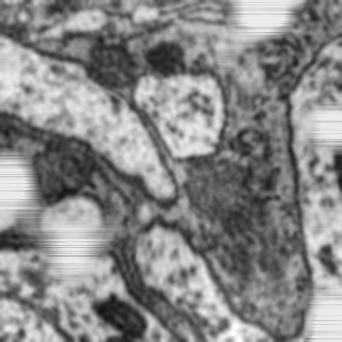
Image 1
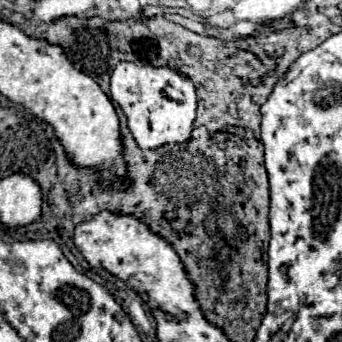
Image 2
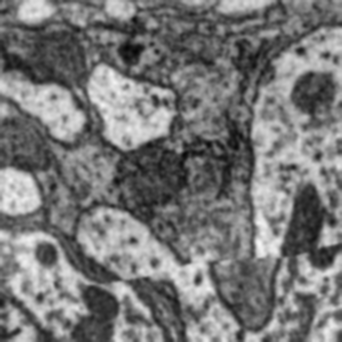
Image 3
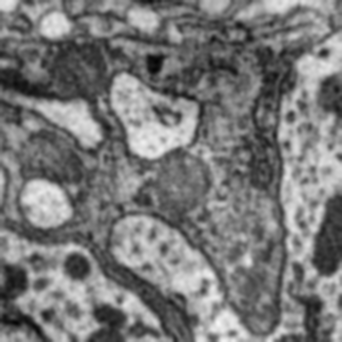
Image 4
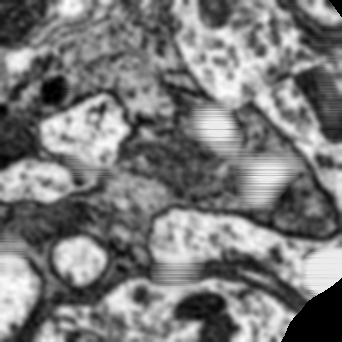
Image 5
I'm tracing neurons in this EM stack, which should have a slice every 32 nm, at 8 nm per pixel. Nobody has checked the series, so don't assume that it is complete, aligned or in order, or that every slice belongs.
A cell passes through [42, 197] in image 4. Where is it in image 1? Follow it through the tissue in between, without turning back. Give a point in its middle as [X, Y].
[72, 220]

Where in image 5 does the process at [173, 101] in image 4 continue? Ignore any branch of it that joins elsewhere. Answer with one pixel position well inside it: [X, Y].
[72, 132]

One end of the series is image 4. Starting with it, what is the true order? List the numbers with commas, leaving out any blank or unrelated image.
4, 3, 5, 2, 1

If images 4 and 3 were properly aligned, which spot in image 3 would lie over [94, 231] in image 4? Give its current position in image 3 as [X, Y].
[63, 219]

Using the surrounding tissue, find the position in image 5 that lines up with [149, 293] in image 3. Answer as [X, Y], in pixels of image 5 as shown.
[229, 269]

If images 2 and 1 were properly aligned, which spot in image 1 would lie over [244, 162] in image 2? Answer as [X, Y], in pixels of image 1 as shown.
[269, 157]

